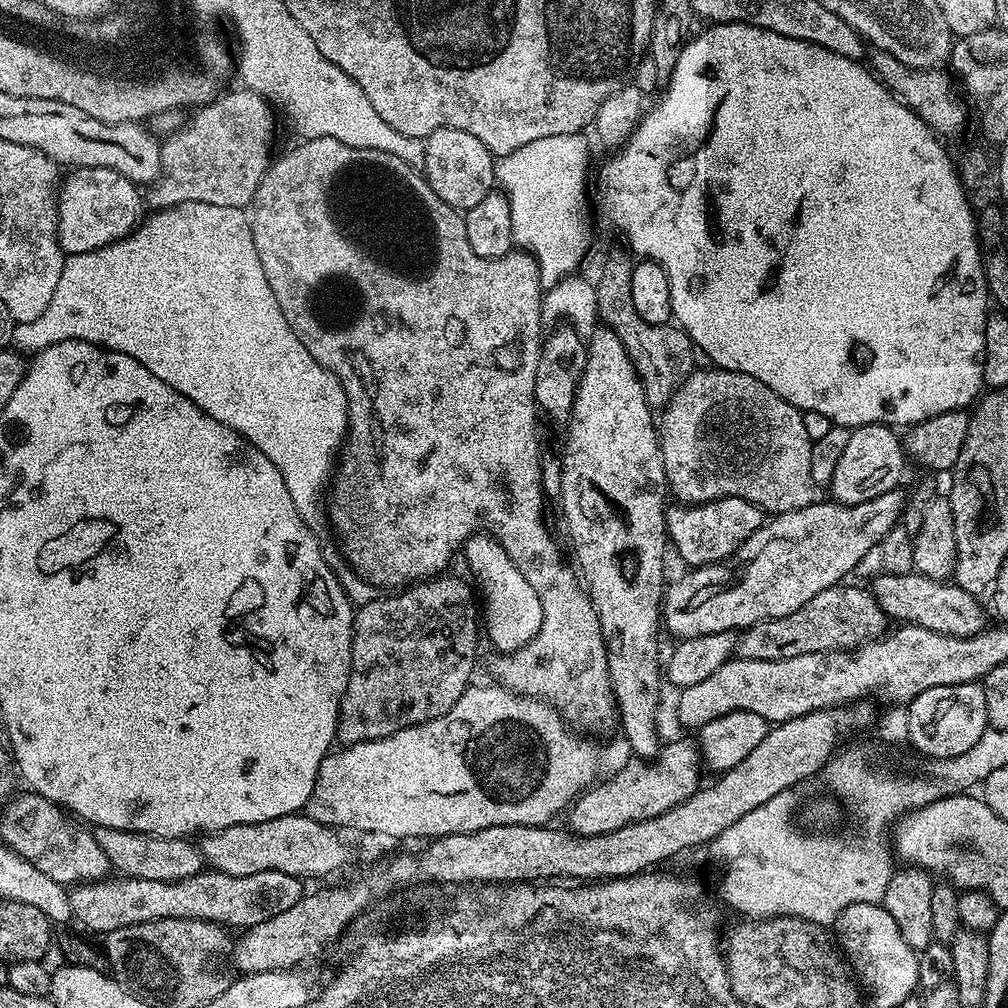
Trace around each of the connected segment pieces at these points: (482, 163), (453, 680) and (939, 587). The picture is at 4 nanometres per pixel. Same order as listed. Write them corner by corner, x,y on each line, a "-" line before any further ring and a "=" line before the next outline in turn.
442,127
434,130
429,136
423,137
424,166
422,175
427,180
430,190
442,198
450,207
457,210
467,210
482,202
482,198
494,191
496,184
496,160
492,152
474,134
466,134
466,130
454,130
453,128
=
437,574
423,582
413,583
405,592
400,592
397,596
377,595
365,604
359,605
355,609
352,618
352,673
350,682
346,686
346,694
340,703
340,721
336,727
336,735
341,745
361,744
367,740
377,740
386,738
403,728
409,728
415,724
425,724
442,714
446,714
462,698
462,694
473,683
472,671
476,668
476,618
478,622
478,604
472,601
472,592
468,589
468,584
464,580
459,580
456,576
449,574
=
880,574
871,581
870,591
884,615
892,622
917,624
926,630
947,636
973,636
984,631
986,627
981,601
962,590
955,582
935,580
919,574

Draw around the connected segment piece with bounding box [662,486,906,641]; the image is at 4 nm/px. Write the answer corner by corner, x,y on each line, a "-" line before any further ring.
897,486
886,490
886,494
878,494
878,498
870,498
861,504
837,504
835,502
827,502
828,504
820,504
821,502
813,502
798,510
790,510
789,512
777,512
758,530
754,530
754,534
750,534
750,538
746,538
746,542
742,542
742,546
738,546
738,550
731,558
721,560
718,564
701,564
688,570
681,580
676,580
667,585
666,595
662,601
662,624
668,627
668,632
672,636
676,636
677,641
690,640
705,636
706,634
722,634
723,632
735,633
737,630
743,630
754,626
763,620
770,618
782,618
786,614
794,614
794,610
798,610
806,602
810,602
810,598
814,598
814,594
822,594
822,590
827,588
835,588
841,583
843,576
851,577
866,554
870,550
880,547
882,538
886,538
886,534
890,534
892,528
897,527
901,523
901,516
904,512
906,492
903,487

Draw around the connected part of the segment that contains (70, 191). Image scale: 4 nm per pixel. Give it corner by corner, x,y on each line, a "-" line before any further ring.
72,168
69,173
59,185
56,202
56,237
65,254
93,252
136,231
142,220
142,192
137,185
113,168

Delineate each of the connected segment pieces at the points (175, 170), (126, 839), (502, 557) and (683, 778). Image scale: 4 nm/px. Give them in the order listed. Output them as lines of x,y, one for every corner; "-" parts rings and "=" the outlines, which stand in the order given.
243,86
237,89
237,92
225,91
209,104
197,107
196,117
185,126
184,132
176,132
168,141
165,139
161,143
161,174
146,192
149,209
163,210
186,202
206,202
210,206
230,206
241,210
251,205
256,197
256,185
270,163
268,151
272,148
273,105
257,92
=
109,828
99,829
95,838
102,846
113,869
124,878
133,876
150,882
176,884
180,880
200,875
206,868
203,851
197,845
195,848
187,839
162,840
157,836
140,836
137,832
119,832
=
473,533
462,546
462,553
476,576
482,592
482,618
486,620
486,630
493,646
511,654
528,644
537,636
544,621
544,607
534,588
518,570
516,563
496,538
489,533
=
672,740
669,744
667,741
654,762
632,758
629,764
622,765
605,784
593,783
587,791
577,796
567,813
567,827
578,836
601,836
618,830
633,820
654,818
675,804
688,800
701,788
700,764
702,768
700,749
693,741
692,744
688,740

